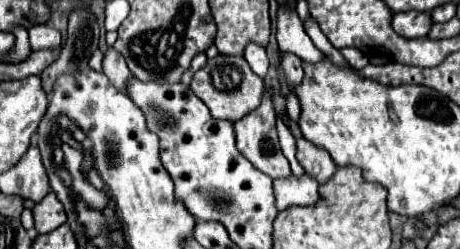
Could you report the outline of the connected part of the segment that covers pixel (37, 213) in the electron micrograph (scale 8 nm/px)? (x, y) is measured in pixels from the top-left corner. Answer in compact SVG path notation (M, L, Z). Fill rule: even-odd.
M48 193L34 209L34 223L36 223L36 231L38 233L50 233L56 227L60 227L66 221L66 213L64 213L64 205L60 203L60 199L56 199L56 195Z

